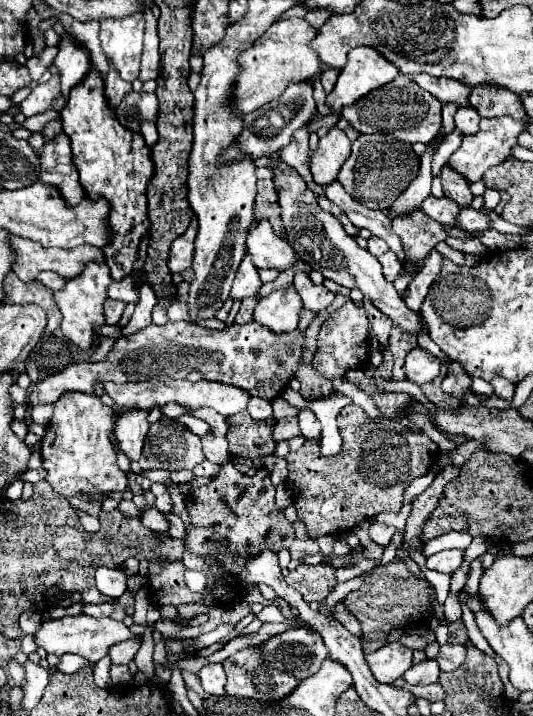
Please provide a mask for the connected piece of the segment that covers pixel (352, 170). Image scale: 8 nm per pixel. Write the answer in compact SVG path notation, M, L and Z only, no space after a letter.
M384 133L360 135L352 143L352 155L342 165L338 173L338 181L356 201L366 205L368 209L386 211L390 205L404 193L406 185L418 175L418 155L414 153L410 143L398 141L396 137L388 137Z

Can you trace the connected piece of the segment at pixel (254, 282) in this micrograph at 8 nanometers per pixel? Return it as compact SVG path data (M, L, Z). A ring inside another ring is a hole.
M246 253L242 259L242 265L236 273L236 279L234 279L234 285L230 291L230 299L236 301L236 299L244 299L244 297L256 297L260 287L262 287L262 281L258 277L258 269L252 265L250 255Z

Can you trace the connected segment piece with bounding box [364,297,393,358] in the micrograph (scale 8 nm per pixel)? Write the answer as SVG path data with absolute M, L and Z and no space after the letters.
M368 297L364 299L364 309L366 309L366 313L368 313L370 327L372 327L372 331L374 331L378 343L385 347L382 354L384 356L386 355L386 358L393 358L388 345L390 327L392 327L390 317L386 317L386 315L382 315L378 309L374 309L374 305L370 305L370 299L368 299Z

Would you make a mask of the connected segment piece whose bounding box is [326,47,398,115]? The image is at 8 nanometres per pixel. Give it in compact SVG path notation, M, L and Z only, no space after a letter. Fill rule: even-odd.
M356 47L348 53L348 63L340 71L336 87L328 93L326 103L334 115L340 115L342 107L354 105L360 97L390 83L398 75L398 69L388 63L372 47Z

